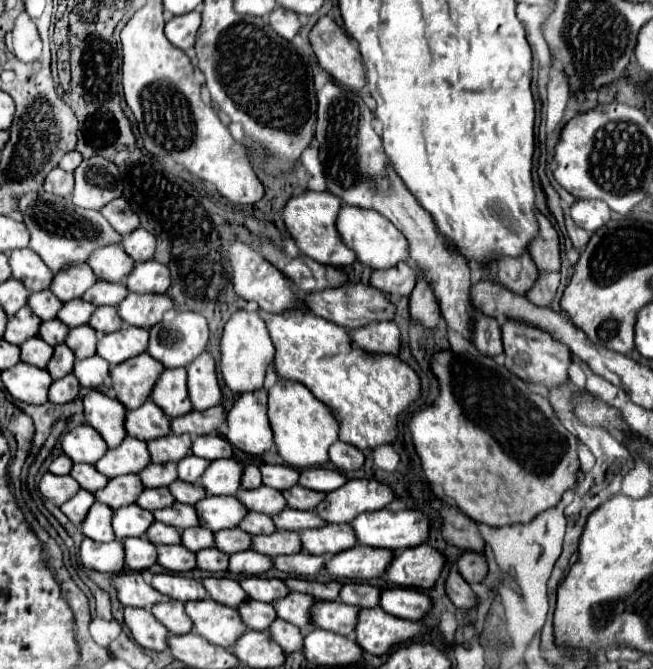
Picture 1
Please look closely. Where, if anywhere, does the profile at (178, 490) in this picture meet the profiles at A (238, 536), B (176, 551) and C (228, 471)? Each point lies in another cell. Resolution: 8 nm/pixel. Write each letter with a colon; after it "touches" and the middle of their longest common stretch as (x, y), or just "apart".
A: apart
B: apart
C: touches (202, 487)

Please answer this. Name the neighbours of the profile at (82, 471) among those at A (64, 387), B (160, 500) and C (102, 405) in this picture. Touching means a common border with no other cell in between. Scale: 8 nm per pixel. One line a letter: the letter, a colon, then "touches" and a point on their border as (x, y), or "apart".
A: apart
B: apart
C: apart

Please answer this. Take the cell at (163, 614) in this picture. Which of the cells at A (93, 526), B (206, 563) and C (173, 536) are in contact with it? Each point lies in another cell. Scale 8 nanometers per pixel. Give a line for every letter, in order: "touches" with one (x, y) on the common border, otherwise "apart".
A: apart
B: apart
C: apart

